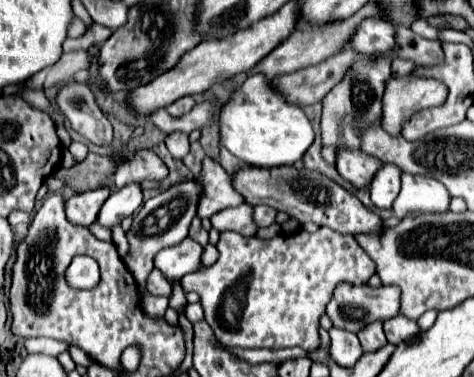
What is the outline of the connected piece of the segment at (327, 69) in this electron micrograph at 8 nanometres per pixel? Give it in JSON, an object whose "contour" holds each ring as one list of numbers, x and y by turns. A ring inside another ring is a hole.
{"contour":[[346,50,316,66,308,66,298,72,274,78,272,86,280,90,288,98,288,102,296,102,300,106,316,104,322,102,322,98,342,80,352,62,354,54]]}

